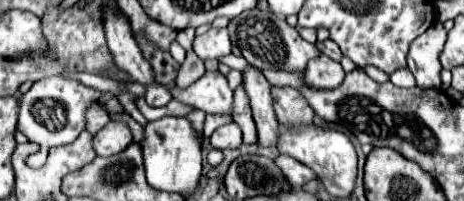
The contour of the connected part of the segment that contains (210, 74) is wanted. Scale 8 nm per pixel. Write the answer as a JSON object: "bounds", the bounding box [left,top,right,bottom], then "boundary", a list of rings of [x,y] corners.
{"bounds":[170,71,232,115],"boundary":[[[206,71],[190,87],[170,89],[172,99],[202,109],[204,113],[228,113],[232,115],[232,89],[220,71]]]}

